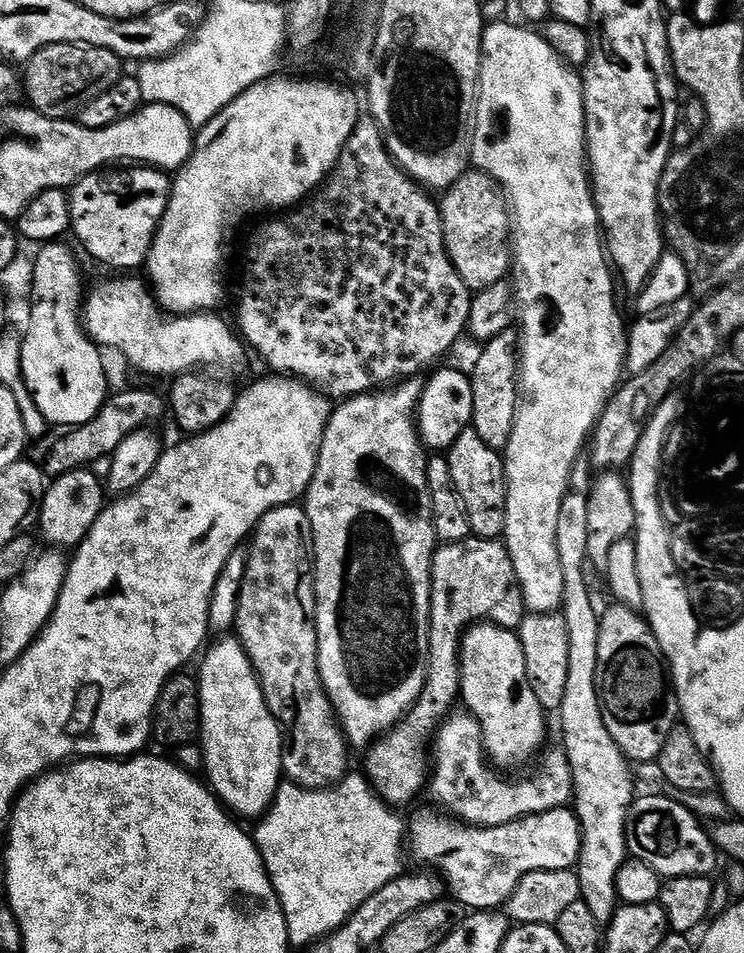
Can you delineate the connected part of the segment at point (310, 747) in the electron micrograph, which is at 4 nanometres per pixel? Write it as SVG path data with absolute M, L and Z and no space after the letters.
M299 503L283 504L272 508L258 521L247 545L248 565L242 582L236 611L235 635L252 659L256 676L266 698L270 714L278 722L280 733L284 735L282 754L283 775L291 783L304 788L325 788L339 784L349 775L349 745L344 738L344 730L333 709L332 700L320 681L318 664L318 634L316 633L316 583L312 555L312 520L300 509Z

